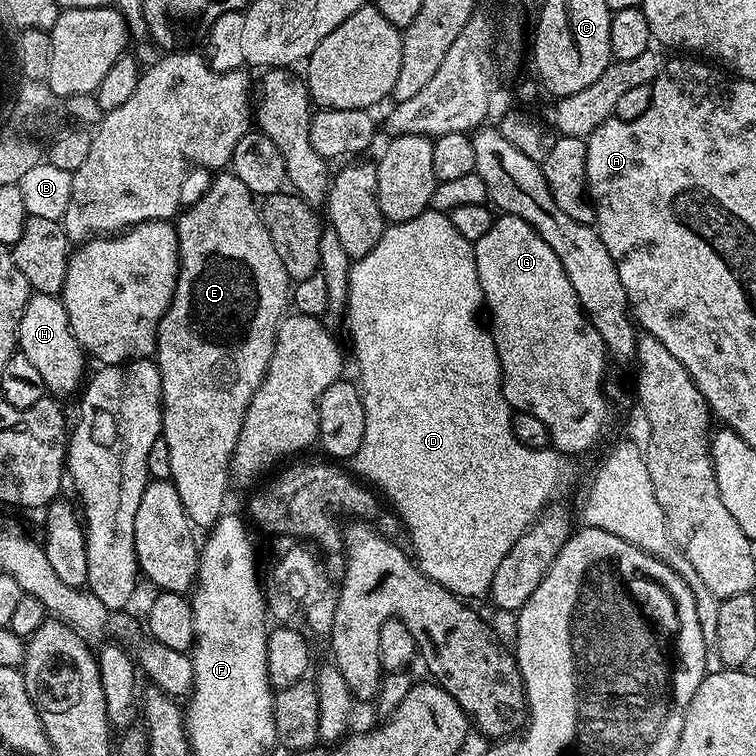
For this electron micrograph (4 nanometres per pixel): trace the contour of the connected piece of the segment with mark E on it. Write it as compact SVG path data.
M220 170L215 173L209 189L202 198L191 207L185 207L179 213L174 224L176 236L180 239L180 273L176 279L174 298L166 310L166 314L160 319L160 325L156 327L156 354L155 362L162 378L162 394L160 405L162 406L162 439L166 442L166 450L170 450L170 474L172 485L178 490L178 498L182 498L182 506L186 510L189 520L197 529L210 530L220 521L225 511L224 499L230 489L230 473L232 471L232 455L234 446L238 442L238 434L242 430L242 422L246 418L246 410L267 374L270 366L270 358L276 349L276 335L281 322L290 308L290 281L286 274L286 266L282 266L282 258L278 258L278 250L274 250L274 242L270 242L270 230L266 230L264 219L260 217L260 209L250 190L230 170Z

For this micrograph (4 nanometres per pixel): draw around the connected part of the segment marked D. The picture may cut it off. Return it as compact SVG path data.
M429 210L418 214L418 218L410 218L410 222L398 222L397 224L388 224L385 227L382 238L378 238L378 246L374 246L374 250L370 250L370 254L366 254L360 260L355 261L350 270L350 278L348 279L348 302L346 305L346 317L348 316L348 332L352 335L352 348L356 351L356 364L360 367L360 380L358 379L358 387L360 389L360 397L364 403L366 410L366 434L362 438L362 446L358 450L358 454L354 458L354 472L357 477L369 480L373 484L373 489L381 488L384 491L383 499L396 507L396 512L400 515L402 523L408 527L408 536L412 539L411 551L414 553L415 563L418 565L420 571L428 575L429 580L438 582L446 590L450 590L455 596L461 598L469 598L468 596L484 596L489 595L492 583L494 582L494 570L498 570L499 564L502 563L502 558L506 558L506 554L510 554L510 548L514 546L525 530L532 524L535 524L540 519L542 513L549 507L548 504L552 500L552 495L560 488L560 483L564 480L564 463L565 457L561 453L553 450L551 447L546 448L528 448L516 436L516 425L514 423L514 409L508 405L504 392L500 389L500 359L498 358L498 350L496 343L492 337L491 331L487 327L480 325L480 320L476 315L481 315L482 305L484 304L484 295L482 294L482 286L478 282L478 266L476 265L476 249L473 241L462 238L462 234L458 234L458 230L454 230L454 222L451 215Z

